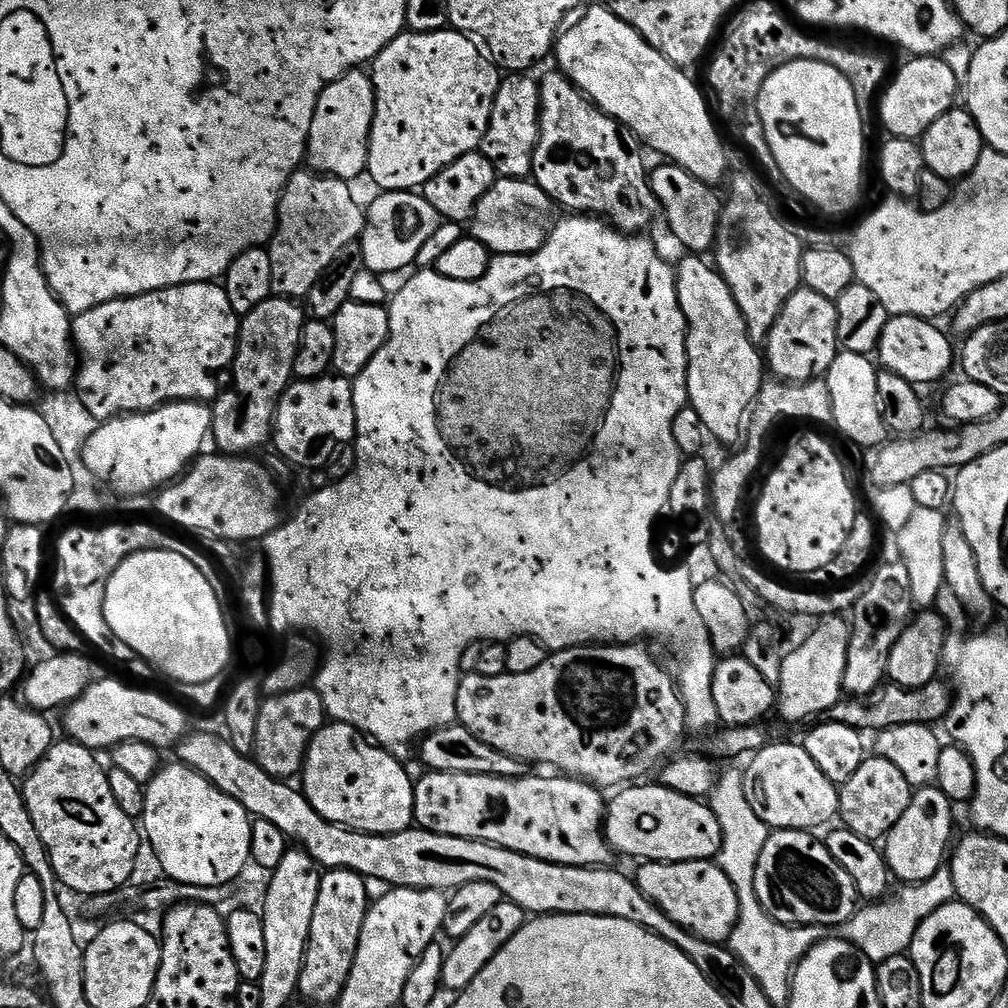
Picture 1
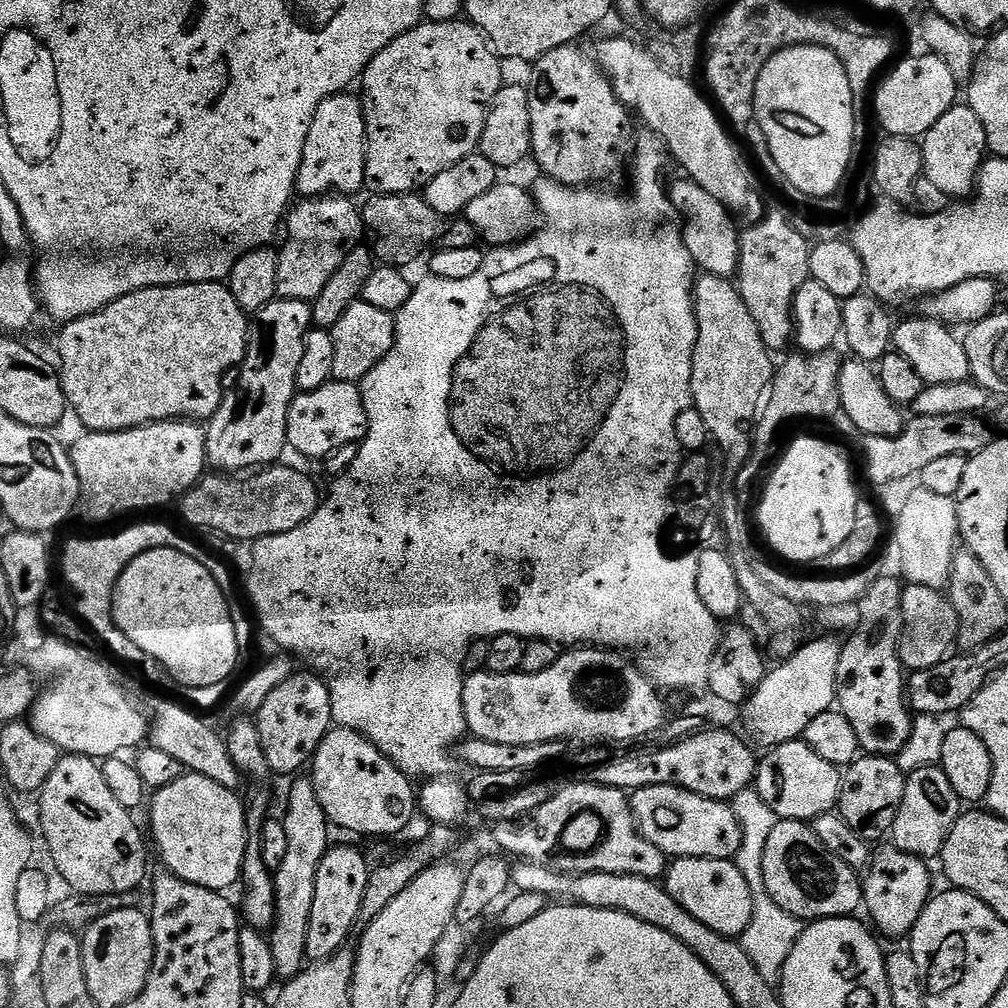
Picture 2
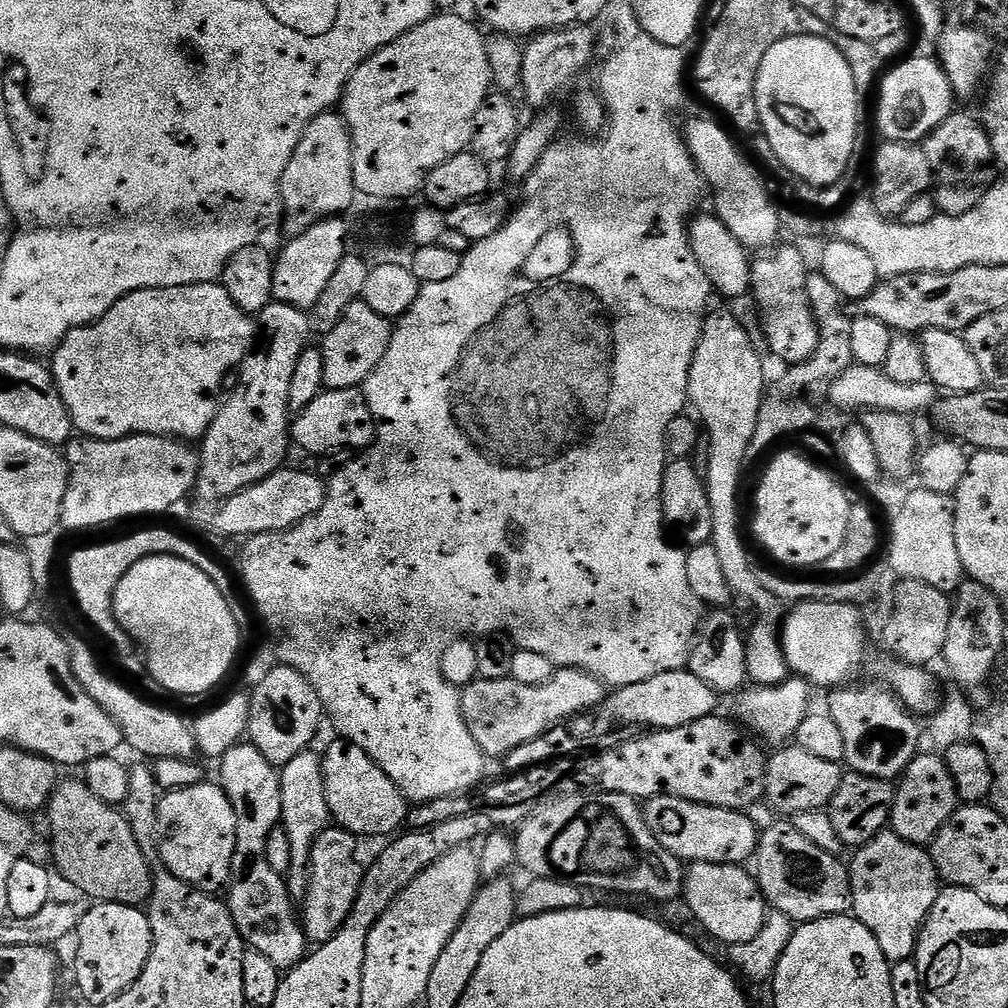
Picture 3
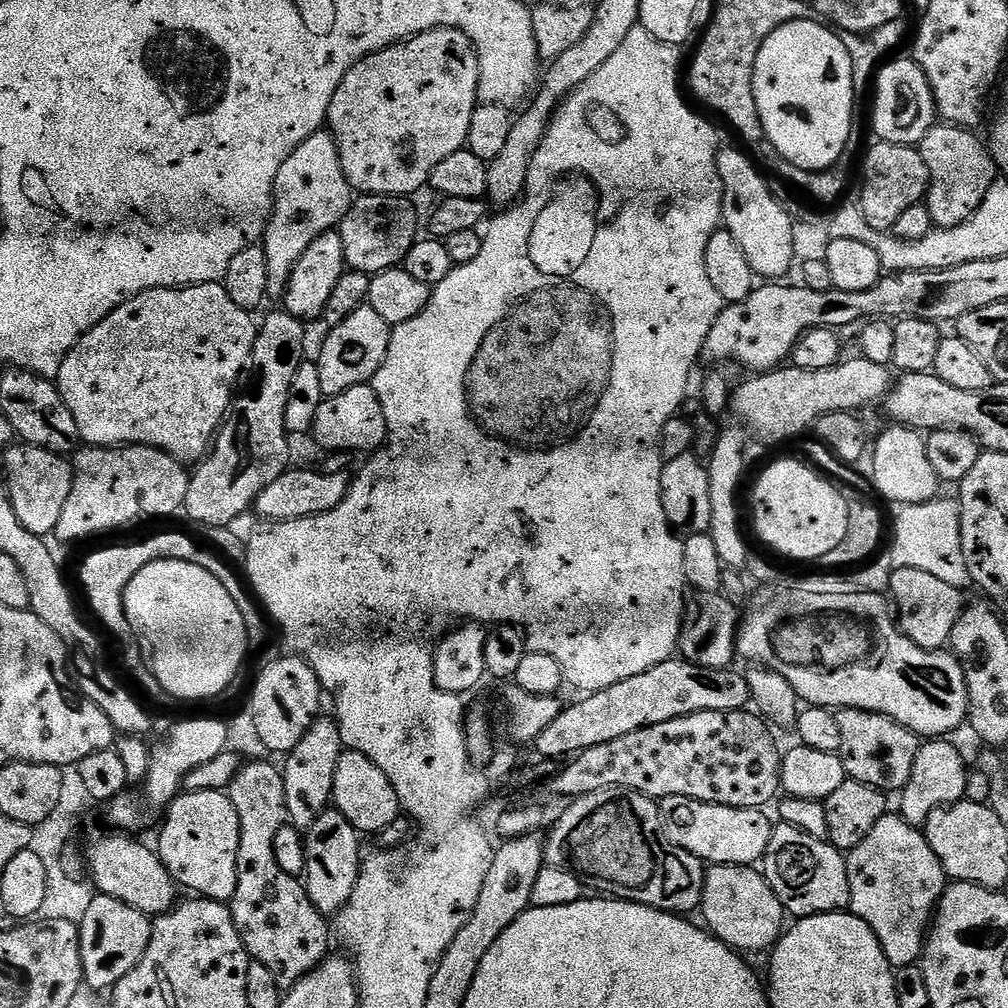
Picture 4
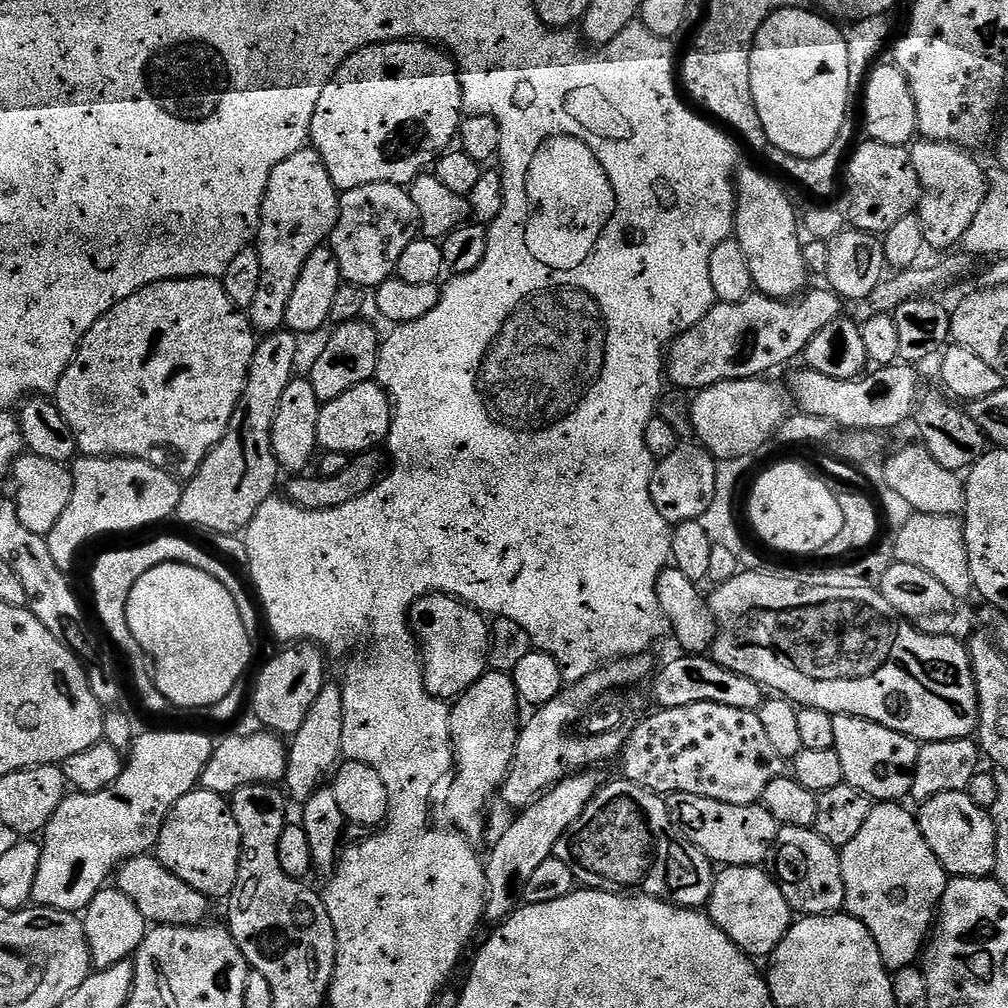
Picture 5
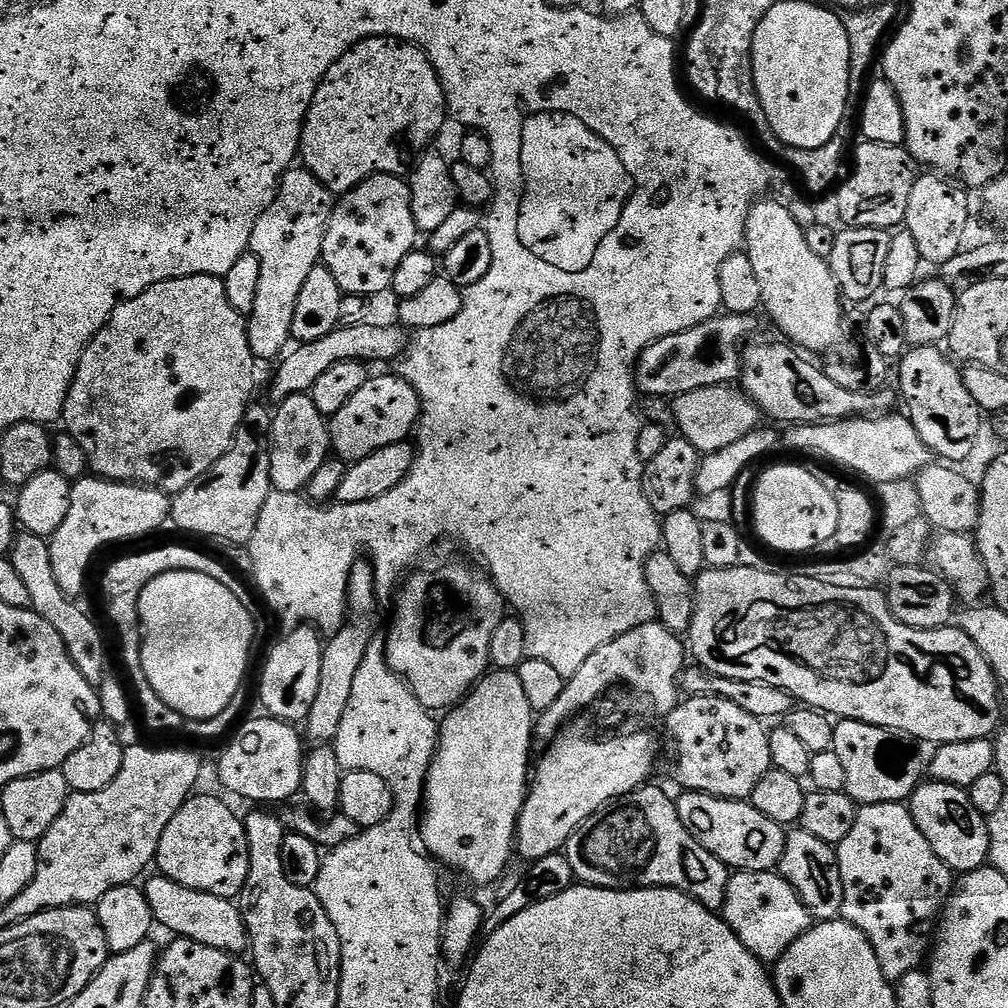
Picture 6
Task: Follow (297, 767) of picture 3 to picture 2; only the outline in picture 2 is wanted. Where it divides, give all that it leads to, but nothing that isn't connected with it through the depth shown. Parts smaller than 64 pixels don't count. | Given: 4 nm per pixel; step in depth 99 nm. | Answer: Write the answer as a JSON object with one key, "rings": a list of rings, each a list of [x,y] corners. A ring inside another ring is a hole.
{"rings":[[[311,779],[291,781],[288,805],[284,808],[282,823],[286,830],[286,858],[282,866],[274,869],[276,886],[276,918],[270,929],[272,953],[276,975],[287,982],[306,967],[306,930],[310,926],[310,910],[314,902],[314,878],[318,874],[318,862],[330,847],[328,841],[328,815],[318,802]]]}

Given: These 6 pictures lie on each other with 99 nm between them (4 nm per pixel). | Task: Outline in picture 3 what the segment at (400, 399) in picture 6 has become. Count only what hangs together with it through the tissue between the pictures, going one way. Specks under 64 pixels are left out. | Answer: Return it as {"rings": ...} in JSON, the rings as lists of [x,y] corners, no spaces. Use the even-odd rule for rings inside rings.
{"rings":[[[360,388],[321,392],[290,424],[291,443],[315,456],[329,450],[364,450],[375,439],[376,419],[370,414],[370,406]]]}

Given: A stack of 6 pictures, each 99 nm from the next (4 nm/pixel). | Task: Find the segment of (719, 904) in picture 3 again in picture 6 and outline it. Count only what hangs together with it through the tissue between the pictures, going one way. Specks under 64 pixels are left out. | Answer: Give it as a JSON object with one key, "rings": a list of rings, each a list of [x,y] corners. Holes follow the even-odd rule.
{"rings":[[[733,871],[728,878],[726,898],[722,909],[724,920],[734,934],[757,956],[761,962],[775,962],[814,923],[814,917],[798,894],[786,882],[779,871],[742,872]]]}

